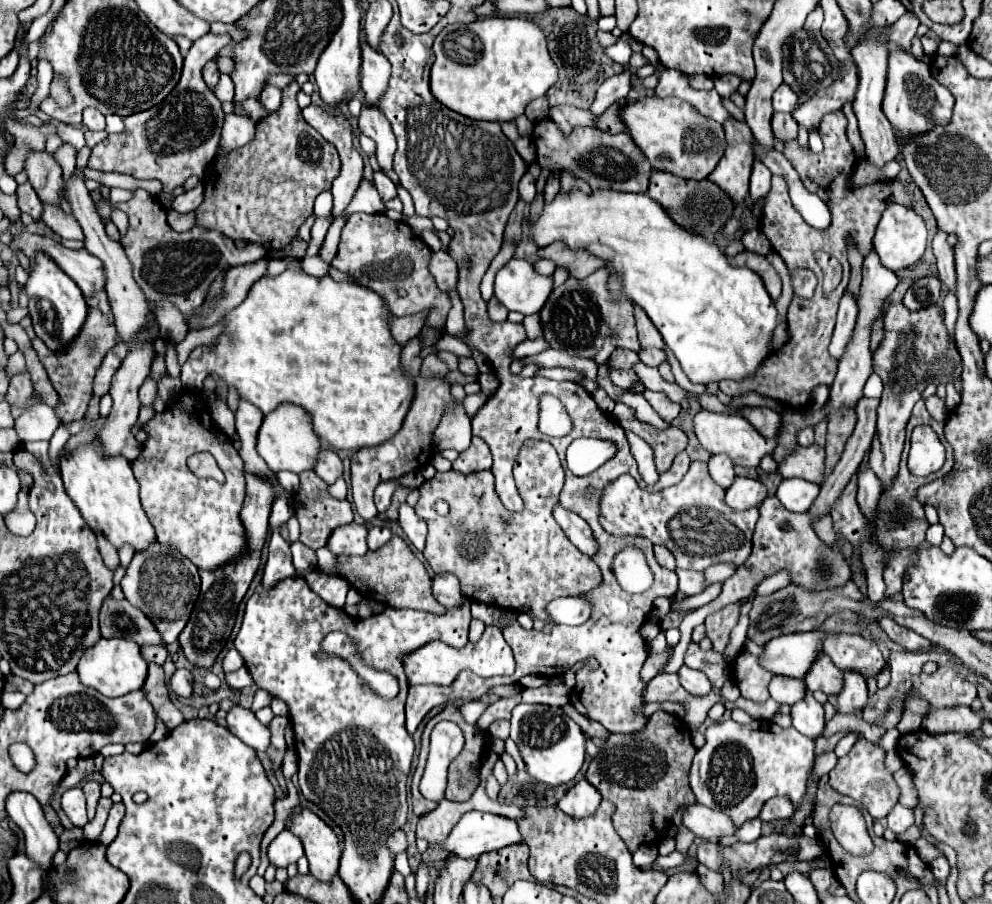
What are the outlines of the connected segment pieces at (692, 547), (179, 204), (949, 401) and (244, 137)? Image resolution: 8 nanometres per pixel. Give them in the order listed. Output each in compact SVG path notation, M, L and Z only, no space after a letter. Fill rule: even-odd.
M692 461L680 483L658 493L640 489L636 479L626 473L602 491L600 523L612 535L644 535L656 545L666 545L674 553L678 569L702 571L714 563L734 563L740 567L752 553L752 533L760 515L760 505L748 511L732 511L724 503L724 493L726 491L710 479L708 467L702 461ZM678 513L682 513L682 541L674 541L670 531L672 519L676 519Z
M200 183L198 187L194 187L194 189L184 191L182 195L178 195L168 209L174 209L174 211L178 211L178 213L190 213L190 211L194 211L194 209L200 205L202 197L204 197L204 187L202 187L202 183Z
M952 383L946 384L945 403L950 411L954 410L958 406L960 403L960 397L960 392L956 390L955 386Z
M226 115L224 127L222 127L222 139L220 147L230 151L232 147L242 147L254 137L254 121L242 115Z

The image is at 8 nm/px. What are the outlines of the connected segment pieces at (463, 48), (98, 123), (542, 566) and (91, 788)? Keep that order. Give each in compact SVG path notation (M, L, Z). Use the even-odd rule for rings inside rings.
M480 17L468 25L448 25L434 39L434 57L430 69L430 89L434 97L448 109L478 121L514 121L524 113L524 107L532 99L546 95L558 75L556 65L548 55L544 33L522 17Z
M84 109L84 121L82 121L88 129L92 131L100 131L100 129L106 129L106 123L104 123L104 115L96 109Z
M526 441L524 447L518 453L518 459L514 463L514 479L518 493L522 495L524 509L514 513L508 511L502 503L498 493L494 491L494 475L492 471L476 471L470 475L464 475L460 471L446 471L436 473L434 479L424 481L420 487L420 499L416 503L416 513L428 523L428 539L424 549L424 559L432 567L432 571L438 573L454 573L460 579L462 593L472 599L494 607L504 607L510 611L520 611L524 605L530 607L532 619L548 619L546 605L556 597L570 597L584 591L590 591L600 583L600 571L596 563L580 553L572 541L564 535L560 525L552 517L552 507L558 503L558 495L564 487L564 467L558 459L556 449L546 441ZM436 501L446 501L450 505L450 511L440 517L434 509Z
M88 781L82 789L84 789L86 801L88 801L88 819L92 819L92 817L94 817L96 803L98 803L98 799L100 799L100 783L98 783L98 781Z

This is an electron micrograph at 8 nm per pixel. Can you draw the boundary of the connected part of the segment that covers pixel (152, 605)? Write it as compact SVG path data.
M158 541L144 551L134 553L120 585L124 597L154 623L164 643L174 643L178 639L200 595L200 575L196 565L184 555L180 555L180 551L176 551L174 547L166 547Z

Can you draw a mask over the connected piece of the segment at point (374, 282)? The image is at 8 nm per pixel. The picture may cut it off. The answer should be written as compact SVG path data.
M354 213L348 217L342 229L338 253L332 259L332 265L344 273L350 273L360 285L384 297L394 315L402 317L424 313L424 325L440 331L444 329L452 303L450 295L436 287L436 281L428 271L430 255L430 247L426 243L422 245L422 241L404 221L392 221L384 213Z

